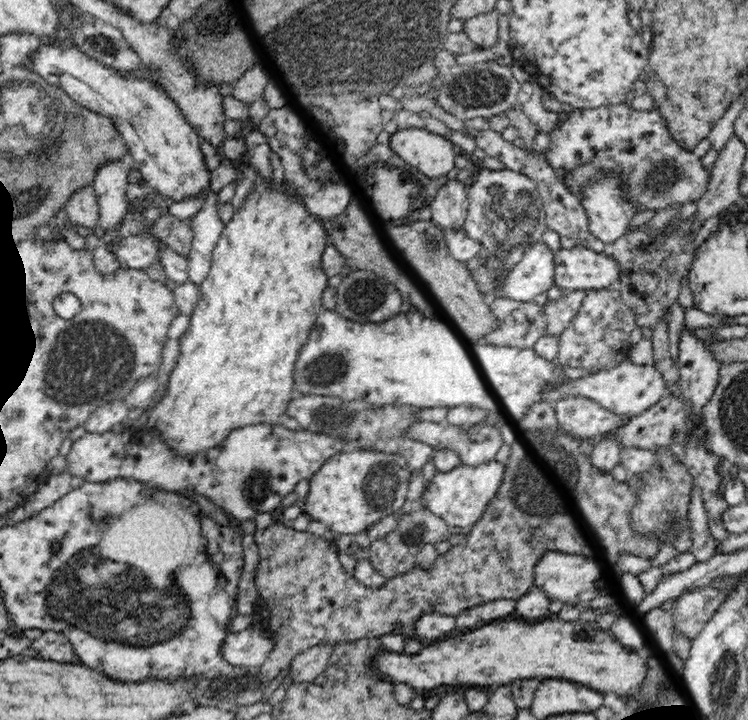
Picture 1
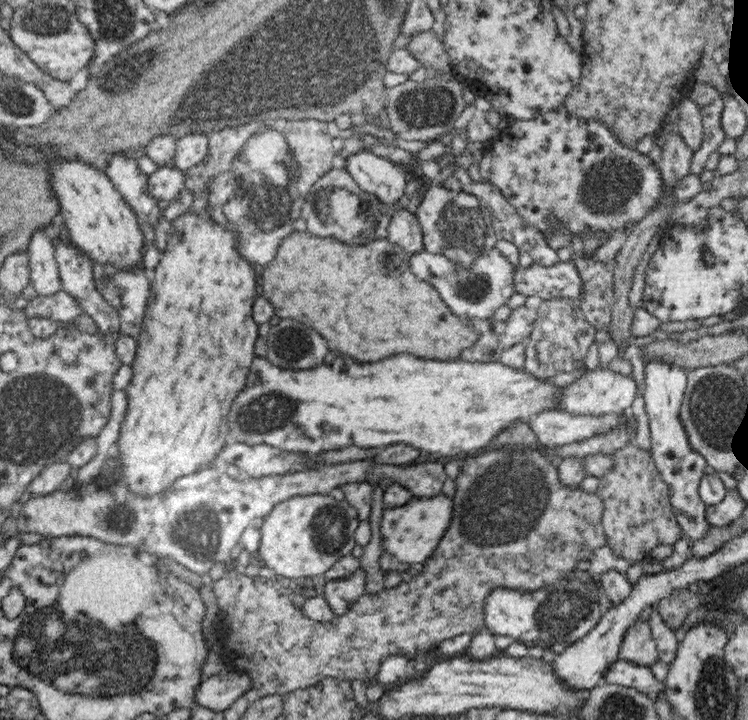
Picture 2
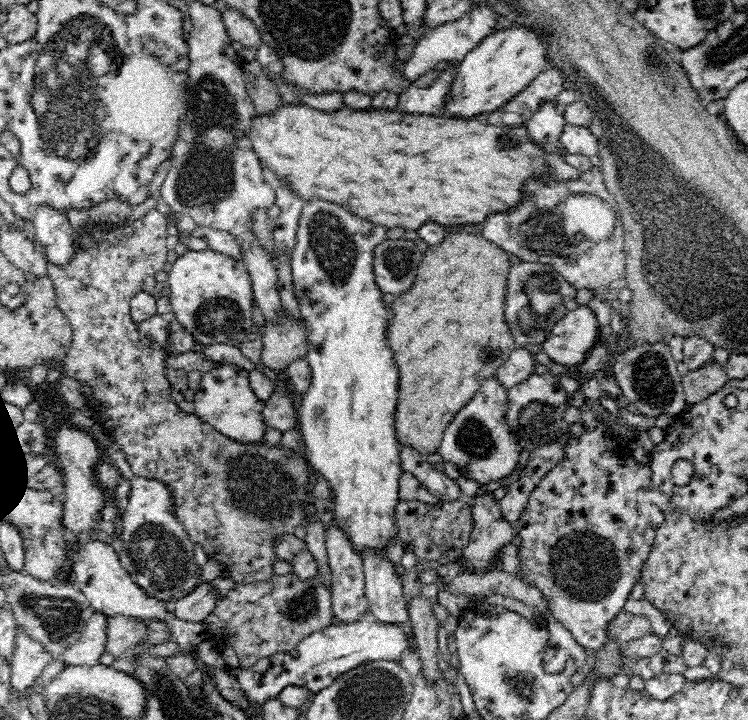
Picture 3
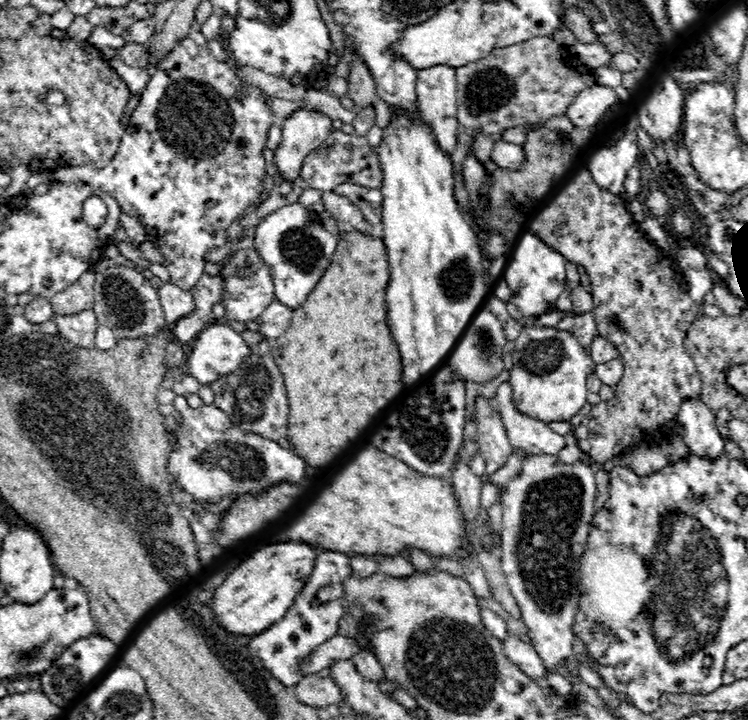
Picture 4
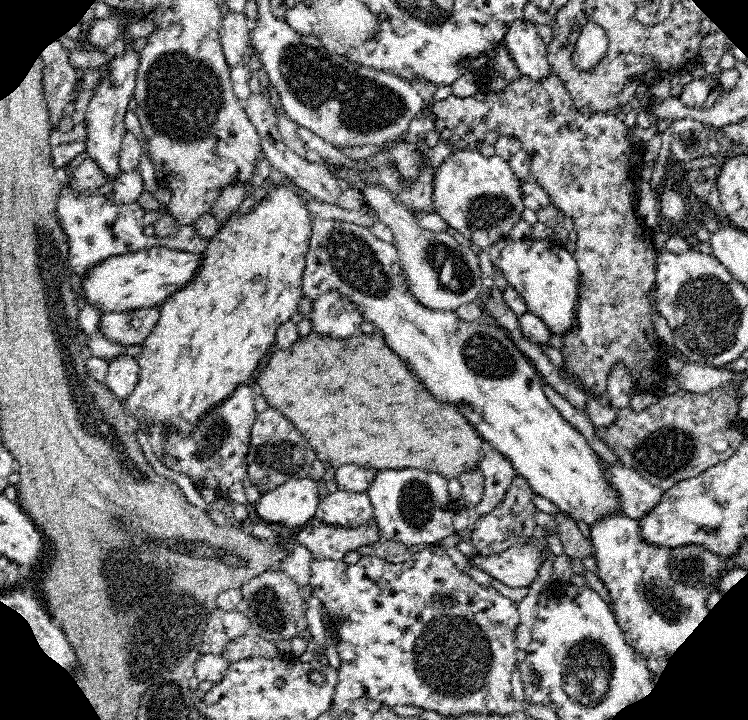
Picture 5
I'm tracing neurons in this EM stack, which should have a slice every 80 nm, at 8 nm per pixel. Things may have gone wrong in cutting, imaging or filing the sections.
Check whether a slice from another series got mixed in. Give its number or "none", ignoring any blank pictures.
none

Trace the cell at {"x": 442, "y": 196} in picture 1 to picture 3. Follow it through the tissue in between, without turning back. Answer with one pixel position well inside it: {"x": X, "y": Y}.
{"x": 521, "y": 365}

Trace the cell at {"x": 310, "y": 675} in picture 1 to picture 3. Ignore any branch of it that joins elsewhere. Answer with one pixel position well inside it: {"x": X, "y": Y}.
{"x": 16, "y": 247}

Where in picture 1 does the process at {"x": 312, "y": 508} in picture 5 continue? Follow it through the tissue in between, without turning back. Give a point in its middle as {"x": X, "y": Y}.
{"x": 433, "y": 155}

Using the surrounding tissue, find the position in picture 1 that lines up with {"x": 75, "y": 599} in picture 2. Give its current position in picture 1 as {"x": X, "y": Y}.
{"x": 119, "y": 547}

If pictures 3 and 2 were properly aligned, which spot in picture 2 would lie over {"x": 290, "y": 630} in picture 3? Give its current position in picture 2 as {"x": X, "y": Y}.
{"x": 651, "y": 487}

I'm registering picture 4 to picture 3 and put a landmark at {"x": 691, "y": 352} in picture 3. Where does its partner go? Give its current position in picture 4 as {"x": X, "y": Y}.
{"x": 88, "y": 338}

